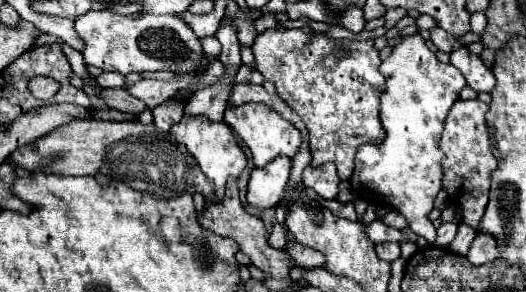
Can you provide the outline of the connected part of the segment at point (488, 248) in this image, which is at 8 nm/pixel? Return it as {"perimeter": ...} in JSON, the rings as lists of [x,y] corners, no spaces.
{"perimeter":[[[478,233],[474,243],[470,245],[470,251],[468,251],[468,261],[472,265],[484,265],[488,261],[494,261],[500,257],[500,251],[498,251],[498,245],[496,245],[496,239],[488,233]]]}

